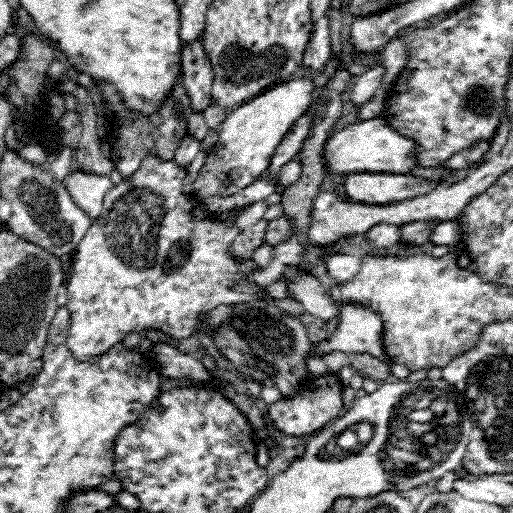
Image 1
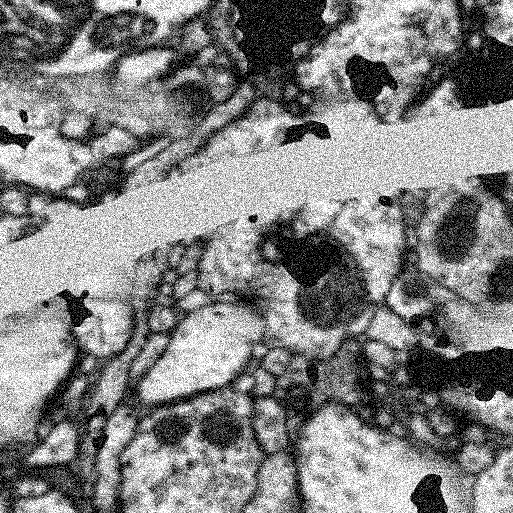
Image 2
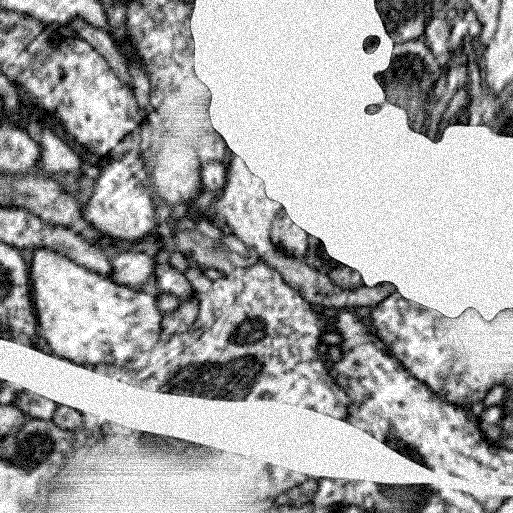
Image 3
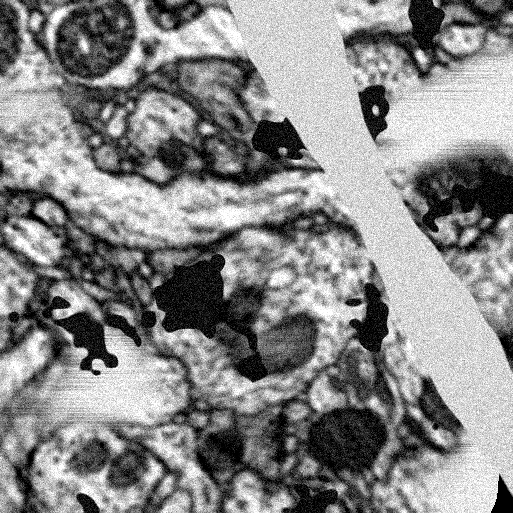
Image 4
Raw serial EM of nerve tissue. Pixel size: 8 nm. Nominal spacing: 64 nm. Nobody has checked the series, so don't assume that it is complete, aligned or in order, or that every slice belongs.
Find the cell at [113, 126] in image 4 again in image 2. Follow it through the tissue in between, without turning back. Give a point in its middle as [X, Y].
[101, 87]

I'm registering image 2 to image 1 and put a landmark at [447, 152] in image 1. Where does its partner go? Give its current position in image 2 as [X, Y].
[44, 319]

